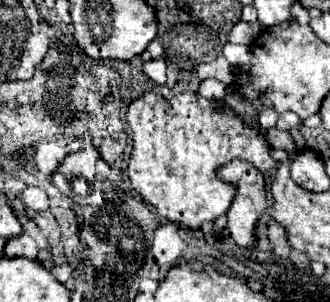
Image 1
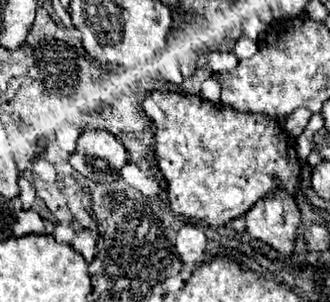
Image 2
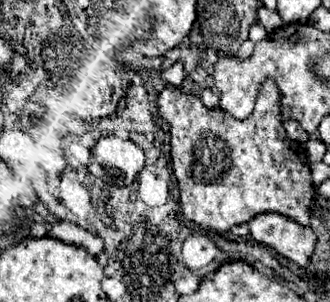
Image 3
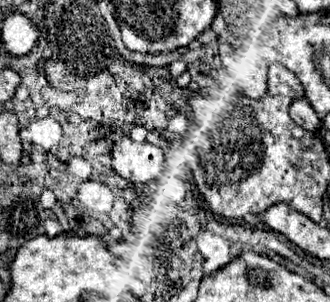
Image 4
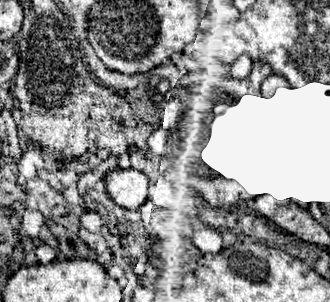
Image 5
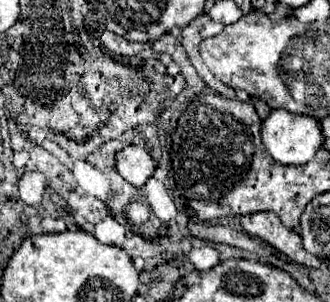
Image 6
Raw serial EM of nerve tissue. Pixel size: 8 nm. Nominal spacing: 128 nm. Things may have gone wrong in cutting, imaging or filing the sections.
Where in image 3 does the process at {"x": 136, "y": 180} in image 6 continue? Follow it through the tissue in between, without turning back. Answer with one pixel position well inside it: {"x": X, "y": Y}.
{"x": 116, "y": 162}

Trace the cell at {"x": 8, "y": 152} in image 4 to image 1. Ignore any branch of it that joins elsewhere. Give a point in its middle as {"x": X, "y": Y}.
{"x": 1, "y": 218}

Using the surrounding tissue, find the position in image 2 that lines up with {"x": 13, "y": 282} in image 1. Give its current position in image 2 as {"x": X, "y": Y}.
{"x": 19, "y": 256}

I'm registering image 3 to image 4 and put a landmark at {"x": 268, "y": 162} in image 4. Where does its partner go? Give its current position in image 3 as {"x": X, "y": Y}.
{"x": 255, "y": 172}

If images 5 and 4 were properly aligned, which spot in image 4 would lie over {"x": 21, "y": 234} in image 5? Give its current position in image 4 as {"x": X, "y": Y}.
{"x": 39, "y": 207}

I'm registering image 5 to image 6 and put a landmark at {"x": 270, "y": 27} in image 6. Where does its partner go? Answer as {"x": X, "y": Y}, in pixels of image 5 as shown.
{"x": 276, "y": 9}

